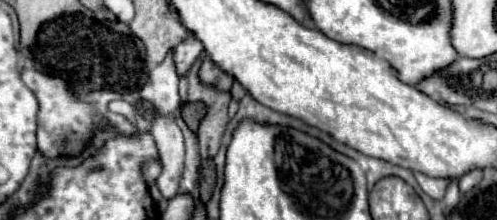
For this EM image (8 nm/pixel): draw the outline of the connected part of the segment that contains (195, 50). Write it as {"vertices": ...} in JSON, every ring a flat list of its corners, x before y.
{"vertices":[[189,33,189,37,175,47,175,63,177,63,179,75,189,71,189,67,201,55,201,51,203,51,203,45,197,37,193,37,193,33]]}

